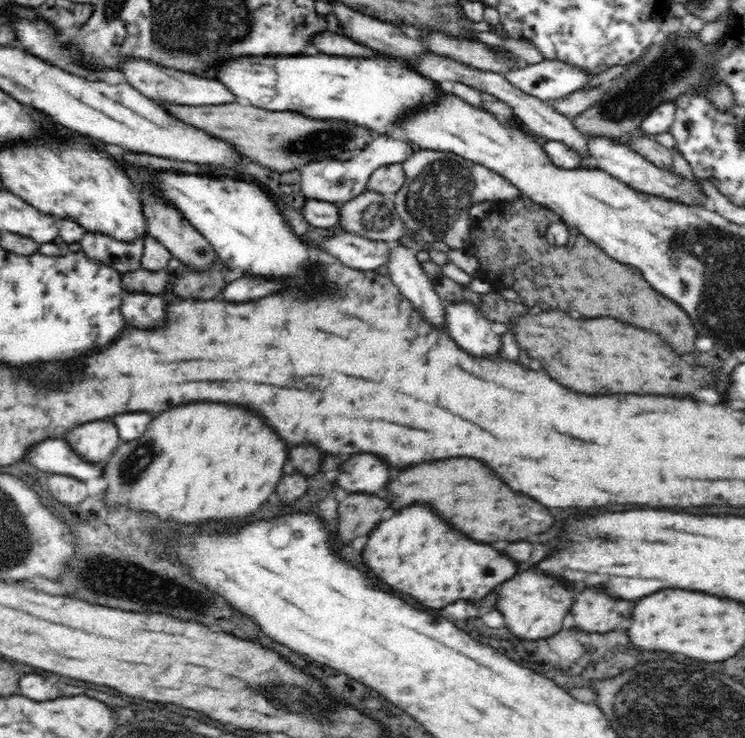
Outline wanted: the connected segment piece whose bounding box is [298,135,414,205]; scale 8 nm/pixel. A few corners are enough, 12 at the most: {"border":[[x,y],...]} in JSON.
{"border":[[386,135],[349,161],[309,162],[306,199],[337,205],[367,190],[374,170],[402,164],[411,143]]}

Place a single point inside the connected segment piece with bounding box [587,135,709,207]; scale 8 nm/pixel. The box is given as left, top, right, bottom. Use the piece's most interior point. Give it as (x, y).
(619, 160)

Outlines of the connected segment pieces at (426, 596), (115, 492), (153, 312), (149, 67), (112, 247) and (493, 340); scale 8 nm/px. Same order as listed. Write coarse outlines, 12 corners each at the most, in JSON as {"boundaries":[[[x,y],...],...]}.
{"boundaries":[[[426,506],[380,522],[370,572],[426,608],[516,574]],[[188,404],[103,466],[104,504],[230,524],[274,492],[286,444],[254,412]],[[126,292],[124,320],[140,330],[164,326],[160,296]],[[146,60],[120,64],[129,85],[156,102],[220,105],[236,96],[218,80]],[[87,232],[81,251],[120,273],[141,268],[144,238],[132,243]],[[471,302],[444,303],[445,330],[478,358],[500,353],[500,335]]]}

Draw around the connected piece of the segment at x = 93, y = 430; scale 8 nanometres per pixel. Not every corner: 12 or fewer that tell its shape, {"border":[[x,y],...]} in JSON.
{"border":[[112,422],[76,426],[64,438],[92,464],[108,460],[120,440]]}

